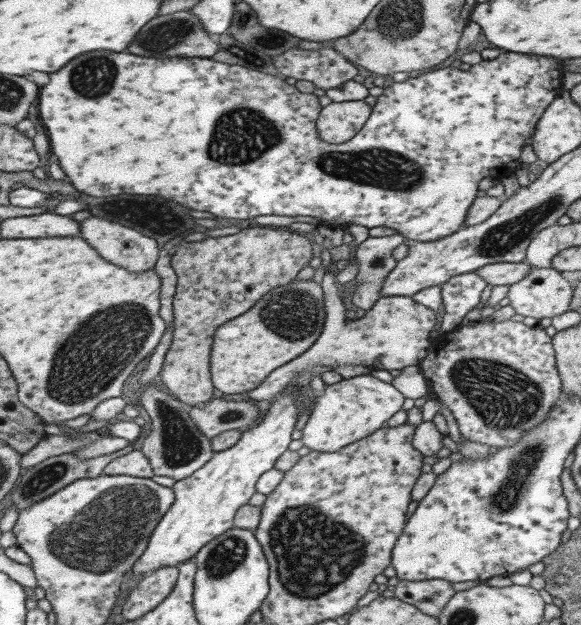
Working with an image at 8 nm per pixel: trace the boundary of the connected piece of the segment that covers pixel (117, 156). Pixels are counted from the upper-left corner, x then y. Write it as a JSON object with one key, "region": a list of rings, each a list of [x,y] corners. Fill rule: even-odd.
{"region":[[[92,51],[78,55],[68,61],[56,73],[50,73],[50,81],[40,86],[38,91],[38,115],[46,129],[50,141],[49,149],[58,157],[58,165],[70,179],[70,185],[86,195],[110,197],[110,195],[160,195],[164,199],[176,201],[194,211],[206,211],[215,217],[226,219],[253,219],[256,215],[284,215],[298,217],[308,215],[317,217],[320,223],[333,226],[356,224],[362,227],[390,227],[406,240],[436,241],[458,231],[465,223],[465,215],[476,197],[478,182],[484,177],[498,178],[511,173],[519,167],[520,151],[524,141],[534,133],[543,109],[563,89],[561,87],[562,70],[554,57],[540,57],[522,53],[502,51],[496,58],[481,60],[466,71],[447,66],[409,77],[404,81],[393,82],[376,97],[375,104],[364,125],[353,137],[340,144],[328,144],[320,141],[316,133],[315,121],[320,111],[318,98],[312,93],[301,93],[293,85],[286,84],[279,74],[270,75],[240,67],[224,65],[210,58],[190,57],[190,59],[148,59],[136,57],[130,53],[110,53],[110,51]]]}

